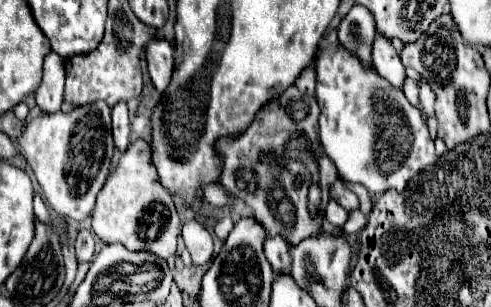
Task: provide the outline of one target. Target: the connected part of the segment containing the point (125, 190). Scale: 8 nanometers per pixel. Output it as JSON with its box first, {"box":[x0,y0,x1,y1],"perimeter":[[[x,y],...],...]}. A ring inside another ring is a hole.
{"box":[92,140,180,260],"perimeter":[[[136,140],[120,158],[114,172],[108,176],[92,212],[92,228],[106,244],[122,244],[128,250],[148,250],[168,260],[176,256],[180,238],[180,218],[172,194],[160,184],[152,162],[152,144]]]}

